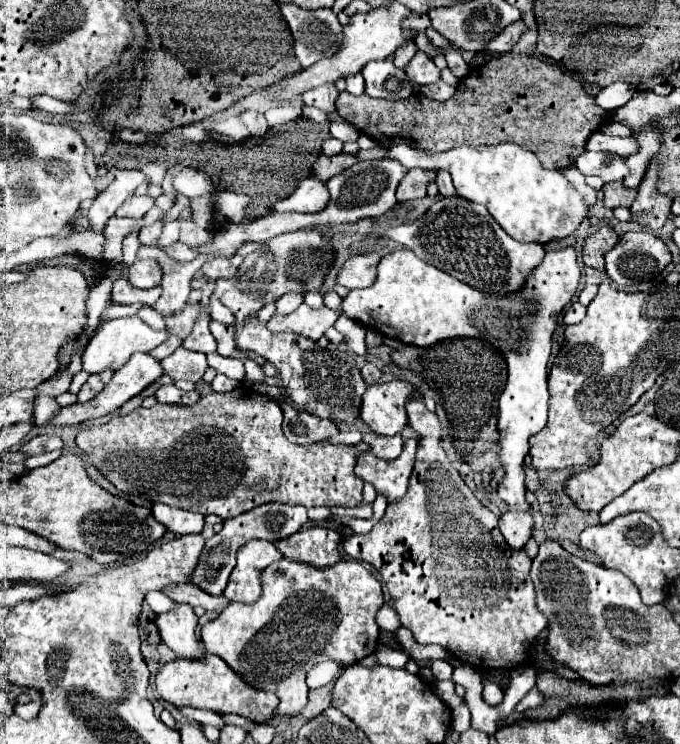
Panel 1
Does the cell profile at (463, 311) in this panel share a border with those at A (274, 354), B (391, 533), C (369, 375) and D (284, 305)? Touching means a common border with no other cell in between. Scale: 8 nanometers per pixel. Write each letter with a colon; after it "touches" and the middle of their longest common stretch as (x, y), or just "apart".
A: touches (290, 333)
B: touches (504, 537)
C: apart
D: touches (289, 312)

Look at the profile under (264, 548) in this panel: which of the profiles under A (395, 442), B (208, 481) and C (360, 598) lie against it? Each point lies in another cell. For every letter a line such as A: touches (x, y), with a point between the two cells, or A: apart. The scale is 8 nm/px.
A: apart
B: apart
C: touches (260, 584)

